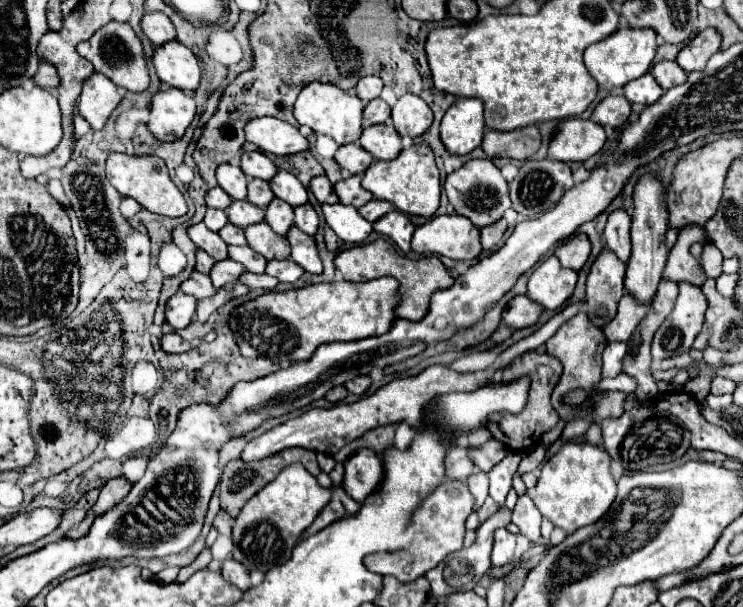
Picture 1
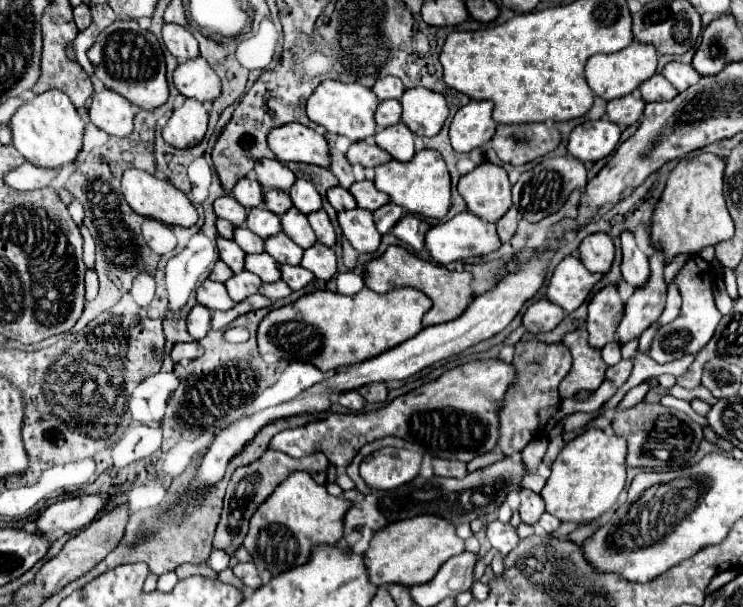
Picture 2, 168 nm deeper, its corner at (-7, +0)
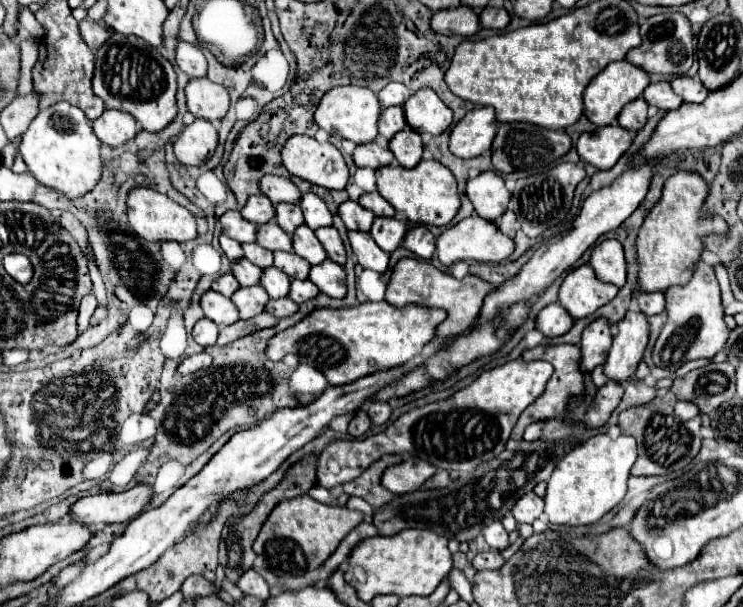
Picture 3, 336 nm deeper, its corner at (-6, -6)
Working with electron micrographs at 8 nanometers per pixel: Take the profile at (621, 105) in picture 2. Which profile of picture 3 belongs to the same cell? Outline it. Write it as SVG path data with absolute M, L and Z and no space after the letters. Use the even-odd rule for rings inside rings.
M637 98L637 100L629 102L629 104L621 110L617 122L619 122L623 128L631 130L631 132L639 132L639 130L645 126L645 122L647 122L647 102L645 102L643 98Z

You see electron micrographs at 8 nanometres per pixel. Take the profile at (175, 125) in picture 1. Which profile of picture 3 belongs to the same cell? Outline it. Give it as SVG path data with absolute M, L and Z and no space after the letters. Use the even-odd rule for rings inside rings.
M197 118L193 124L185 126L179 140L173 144L175 156L185 166L201 166L217 148L219 136L211 122Z

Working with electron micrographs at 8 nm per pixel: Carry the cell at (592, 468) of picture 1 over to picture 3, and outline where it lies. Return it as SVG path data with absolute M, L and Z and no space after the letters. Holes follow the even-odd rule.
M601 432L575 446L555 466L551 480L547 482L545 514L549 522L581 526L601 520L611 508L615 508L623 500L629 470L635 464L635 460L637 460L635 438L623 434L613 440Z

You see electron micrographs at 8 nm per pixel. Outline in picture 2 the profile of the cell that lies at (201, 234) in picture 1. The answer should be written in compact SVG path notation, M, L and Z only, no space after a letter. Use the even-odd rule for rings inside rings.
M216 236L216 244L218 244L218 252L220 252L220 260L224 260L230 270L234 274L244 270L244 252L240 252L240 248L236 248L234 240L224 240L222 236Z

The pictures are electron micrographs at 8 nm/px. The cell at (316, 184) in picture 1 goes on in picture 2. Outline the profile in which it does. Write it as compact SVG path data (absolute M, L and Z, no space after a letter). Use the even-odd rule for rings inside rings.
M336 186L336 188L330 188L328 192L326 192L326 198L328 198L328 202L334 206L334 210L348 210L348 208L356 208L356 202L354 202L354 196L348 192L348 190L344 190L342 186Z

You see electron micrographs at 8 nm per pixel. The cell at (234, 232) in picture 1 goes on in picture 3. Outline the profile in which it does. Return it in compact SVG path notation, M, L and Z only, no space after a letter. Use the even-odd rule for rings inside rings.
M243 244L243 252L245 252L245 258L249 260L249 262L253 262L255 266L259 266L259 268L269 268L269 266L273 266L273 254L269 252L269 250L265 250L265 248L261 248L259 244Z

